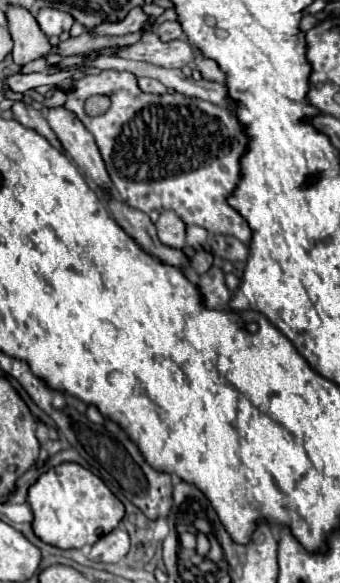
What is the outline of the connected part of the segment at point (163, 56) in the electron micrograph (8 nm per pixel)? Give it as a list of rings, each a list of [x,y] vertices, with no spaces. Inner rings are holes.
[[[149,16],[147,24],[143,26],[141,40],[125,46],[119,52],[113,52],[113,56],[127,58],[127,60],[143,60],[149,64],[181,64],[193,60],[193,48],[185,40],[173,40],[173,42],[161,42],[157,34],[151,30],[155,24],[155,18]]]

